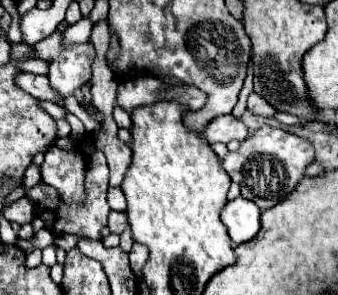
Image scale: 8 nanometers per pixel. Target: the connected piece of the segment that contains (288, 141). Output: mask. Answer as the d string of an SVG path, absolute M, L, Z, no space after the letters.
M263 125L259 131L251 133L249 139L241 143L239 151L227 153L227 157L221 161L231 181L235 181L241 187L241 195L253 201L261 211L285 199L303 179L305 169L311 163L313 163L313 145L307 139L271 125Z

